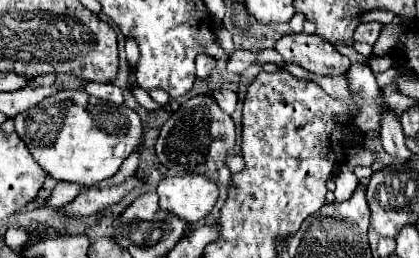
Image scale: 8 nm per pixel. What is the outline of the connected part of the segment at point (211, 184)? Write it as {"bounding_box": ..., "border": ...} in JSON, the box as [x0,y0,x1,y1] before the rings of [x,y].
{"bounding_box":[157,175,219,223],"border":[[[205,175],[167,177],[159,183],[157,193],[161,209],[175,213],[189,223],[197,223],[207,217],[219,197],[217,183]]]}

